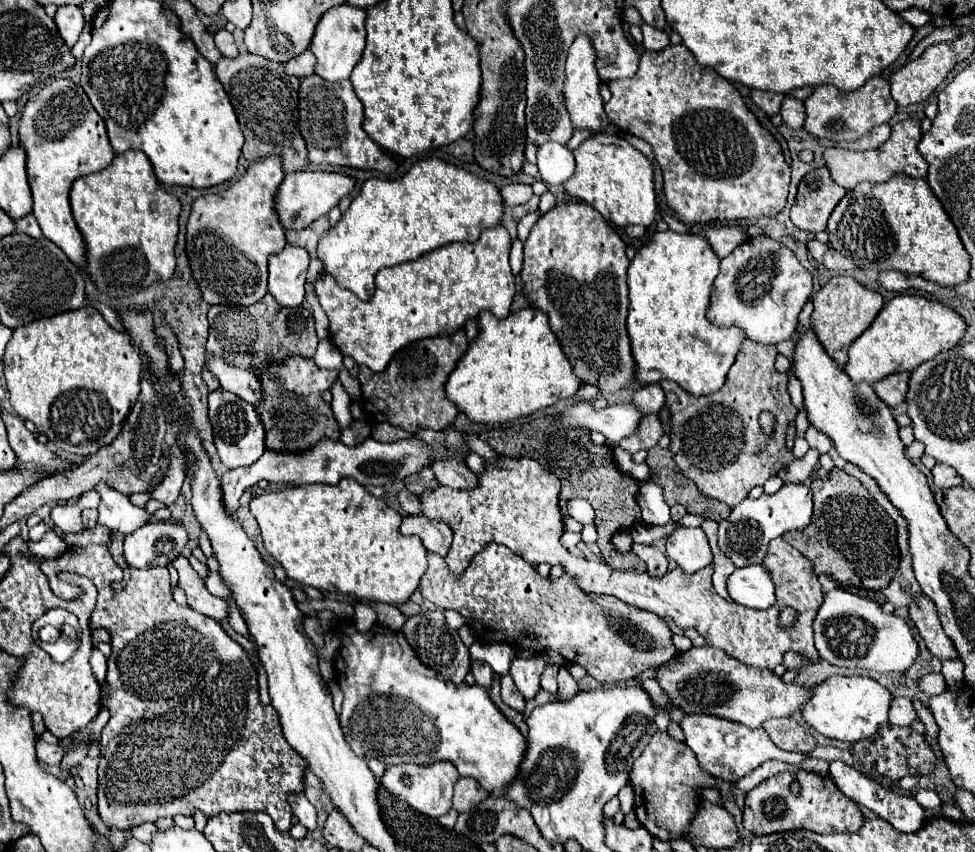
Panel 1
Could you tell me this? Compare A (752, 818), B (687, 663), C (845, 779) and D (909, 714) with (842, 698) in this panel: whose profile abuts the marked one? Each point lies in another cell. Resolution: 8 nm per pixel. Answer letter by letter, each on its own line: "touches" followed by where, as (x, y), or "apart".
A: apart
B: touches (807, 700)
C: apart
D: touches (888, 709)

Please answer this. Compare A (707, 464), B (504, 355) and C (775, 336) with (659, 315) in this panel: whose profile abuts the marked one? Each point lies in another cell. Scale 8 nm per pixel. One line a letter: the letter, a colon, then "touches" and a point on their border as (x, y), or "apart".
A: touches (711, 392)
B: apart
C: touches (711, 300)

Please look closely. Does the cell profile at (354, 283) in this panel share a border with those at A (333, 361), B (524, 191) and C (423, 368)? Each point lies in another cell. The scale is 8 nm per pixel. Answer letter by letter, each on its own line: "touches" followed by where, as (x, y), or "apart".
A: apart
B: touches (502, 197)
C: apart

